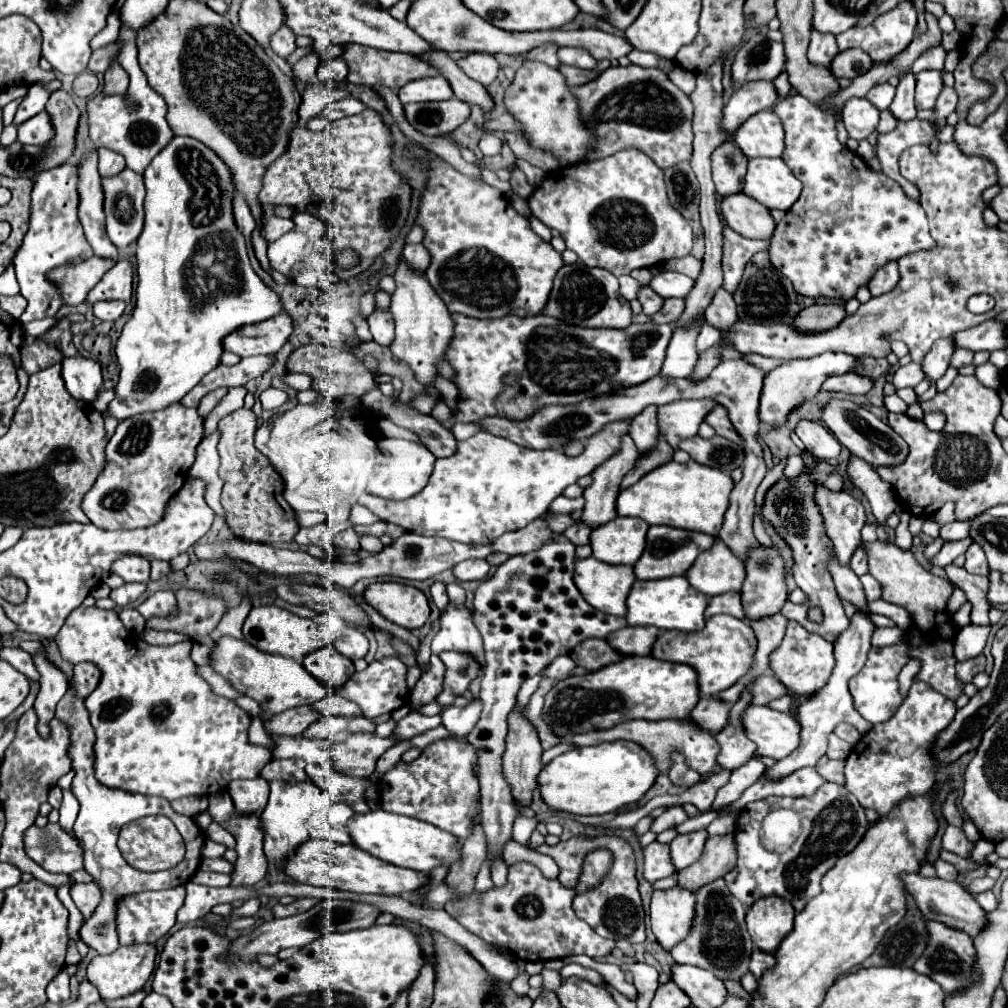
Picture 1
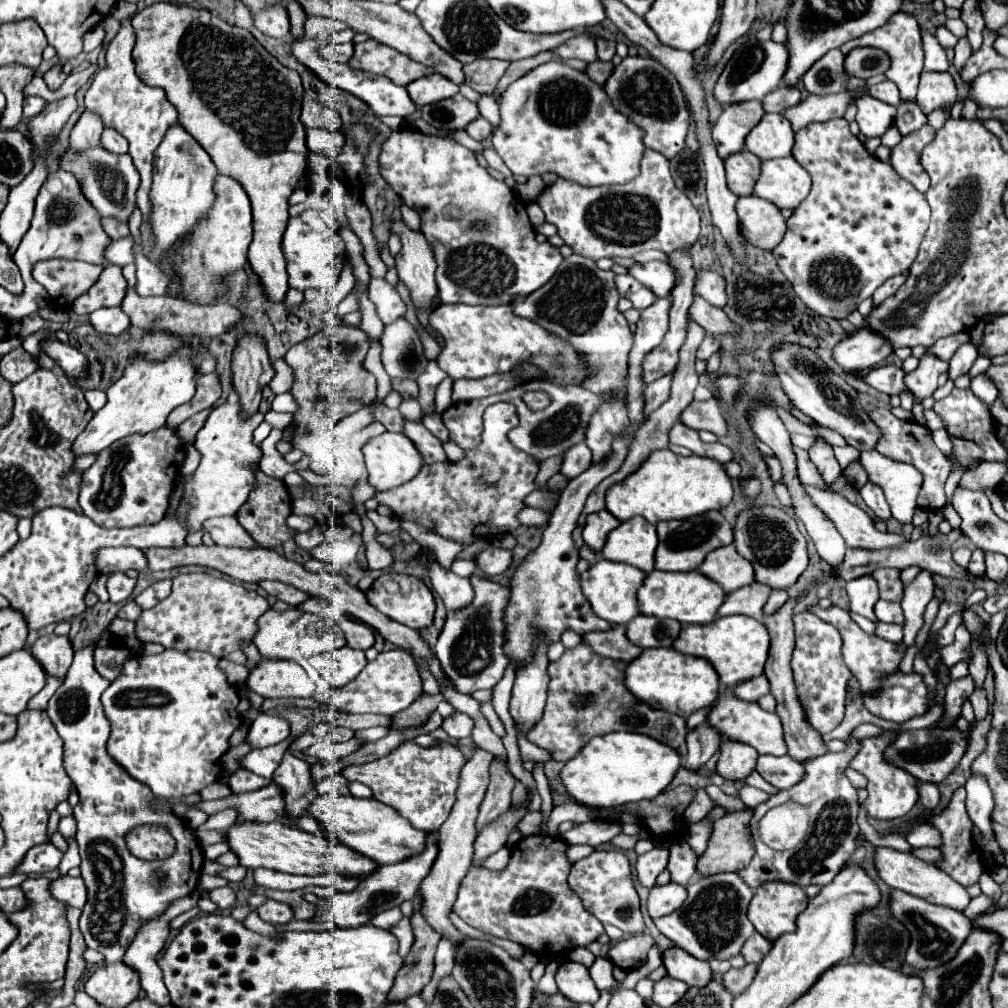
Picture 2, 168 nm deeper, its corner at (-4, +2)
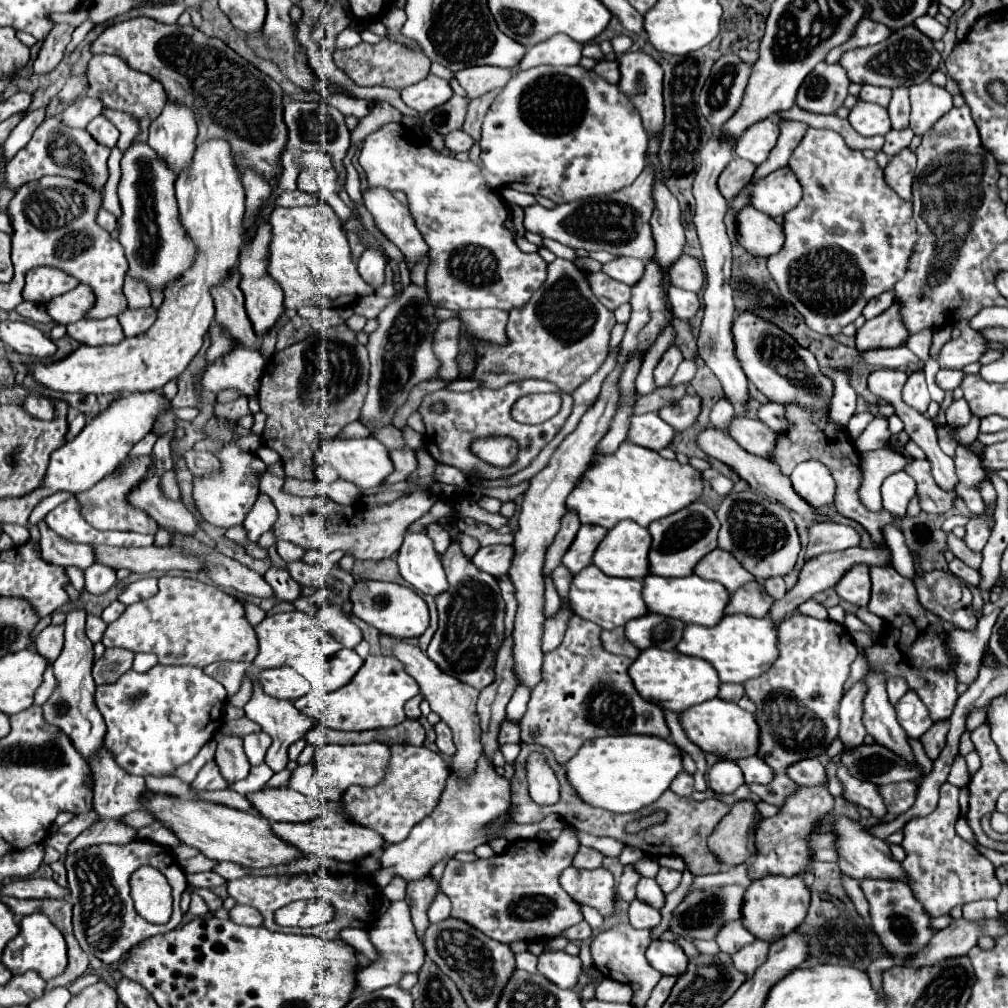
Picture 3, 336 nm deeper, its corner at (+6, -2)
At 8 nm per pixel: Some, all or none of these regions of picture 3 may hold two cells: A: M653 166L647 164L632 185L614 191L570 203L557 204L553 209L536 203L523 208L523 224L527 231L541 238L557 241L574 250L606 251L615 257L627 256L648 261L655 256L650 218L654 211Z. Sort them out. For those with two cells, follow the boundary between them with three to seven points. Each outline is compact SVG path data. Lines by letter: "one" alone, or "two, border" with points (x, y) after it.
A: one

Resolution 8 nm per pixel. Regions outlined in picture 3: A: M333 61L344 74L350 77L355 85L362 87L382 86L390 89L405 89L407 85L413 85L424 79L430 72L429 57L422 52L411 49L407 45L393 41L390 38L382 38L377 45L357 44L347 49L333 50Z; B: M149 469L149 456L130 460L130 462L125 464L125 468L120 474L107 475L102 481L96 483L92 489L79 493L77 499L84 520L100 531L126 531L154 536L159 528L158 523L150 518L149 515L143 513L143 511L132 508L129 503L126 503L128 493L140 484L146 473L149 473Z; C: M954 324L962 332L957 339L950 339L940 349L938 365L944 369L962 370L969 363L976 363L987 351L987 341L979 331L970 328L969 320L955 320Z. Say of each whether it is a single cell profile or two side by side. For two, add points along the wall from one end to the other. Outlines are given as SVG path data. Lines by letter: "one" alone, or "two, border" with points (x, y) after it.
A: one
B: one
C: one

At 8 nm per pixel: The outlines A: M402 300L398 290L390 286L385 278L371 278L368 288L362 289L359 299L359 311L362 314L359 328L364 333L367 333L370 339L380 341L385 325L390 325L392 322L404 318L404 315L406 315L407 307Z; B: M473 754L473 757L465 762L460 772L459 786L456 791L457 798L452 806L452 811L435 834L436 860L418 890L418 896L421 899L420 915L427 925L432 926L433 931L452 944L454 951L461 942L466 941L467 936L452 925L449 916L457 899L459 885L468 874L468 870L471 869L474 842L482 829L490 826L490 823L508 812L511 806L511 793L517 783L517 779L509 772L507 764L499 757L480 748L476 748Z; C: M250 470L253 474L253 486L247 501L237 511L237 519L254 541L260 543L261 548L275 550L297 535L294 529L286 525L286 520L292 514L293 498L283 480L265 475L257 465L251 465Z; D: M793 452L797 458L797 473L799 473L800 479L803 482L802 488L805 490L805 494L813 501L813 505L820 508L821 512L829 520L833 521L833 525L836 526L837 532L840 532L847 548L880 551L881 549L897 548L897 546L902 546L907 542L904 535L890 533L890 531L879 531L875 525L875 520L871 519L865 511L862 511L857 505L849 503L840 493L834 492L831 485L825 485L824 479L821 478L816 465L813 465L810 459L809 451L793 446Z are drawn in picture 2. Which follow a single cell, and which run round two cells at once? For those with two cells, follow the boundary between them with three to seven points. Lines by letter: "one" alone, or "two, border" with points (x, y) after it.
A: two, border (367, 289), (367, 296), (373, 303), (377, 317), (384, 326)
B: two, border (495, 757), (488, 765), (487, 788), (475, 818), (474, 827), (477, 833)
C: one
D: two, border (803, 484), (810, 484), (816, 488), (832, 491)

